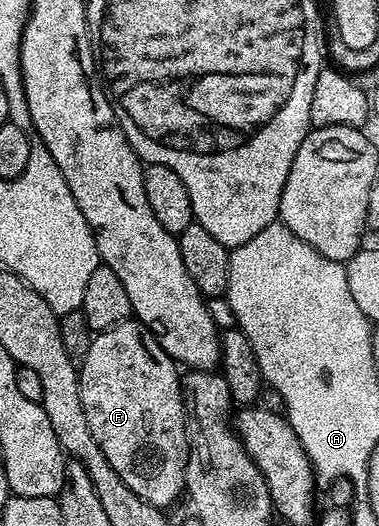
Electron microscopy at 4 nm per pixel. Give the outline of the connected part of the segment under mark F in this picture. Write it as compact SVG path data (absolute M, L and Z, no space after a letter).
M134 318L122 320L121 323L115 324L112 328L107 328L104 332L97 332L92 335L89 354L78 365L79 370L79 393L81 394L81 406L85 406L85 422L89 422L89 430L93 434L95 444L101 446L101 454L109 458L109 466L117 470L121 482L137 494L145 502L149 502L155 508L164 510L170 509L170 504L185 492L187 483L187 449L189 447L189 412L185 407L185 397L183 394L183 385L181 383L181 372L174 360L157 342L157 338L151 333L144 324L140 324Z

